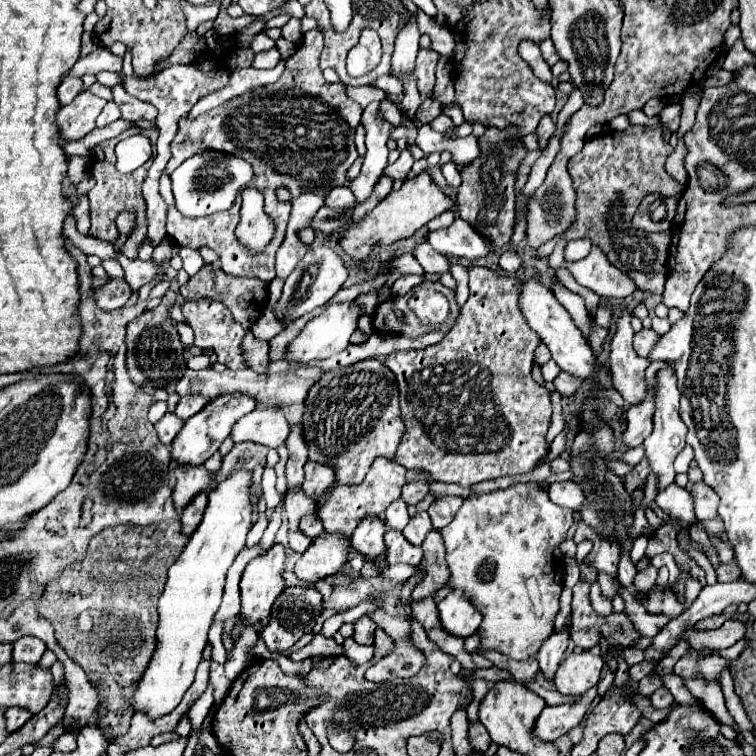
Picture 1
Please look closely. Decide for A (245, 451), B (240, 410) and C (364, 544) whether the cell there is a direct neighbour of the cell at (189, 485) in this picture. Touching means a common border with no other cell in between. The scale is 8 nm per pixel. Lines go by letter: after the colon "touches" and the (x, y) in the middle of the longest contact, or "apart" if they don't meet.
A: touches (212, 479)
B: touches (188, 464)
C: apart

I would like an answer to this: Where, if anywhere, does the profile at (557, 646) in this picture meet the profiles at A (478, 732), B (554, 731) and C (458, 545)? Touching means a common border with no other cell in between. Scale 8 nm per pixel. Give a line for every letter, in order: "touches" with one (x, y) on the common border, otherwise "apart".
A: apart
B: apart
C: touches (543, 643)

